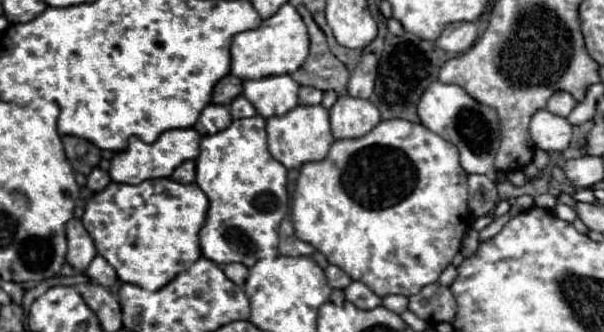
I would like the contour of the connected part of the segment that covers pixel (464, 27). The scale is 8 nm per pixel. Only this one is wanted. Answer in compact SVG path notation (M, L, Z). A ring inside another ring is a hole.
M460 21L460 23L452 23L448 25L440 39L436 41L438 47L442 47L444 51L452 51L452 53L462 53L466 51L478 37L478 27L476 23L470 21Z

